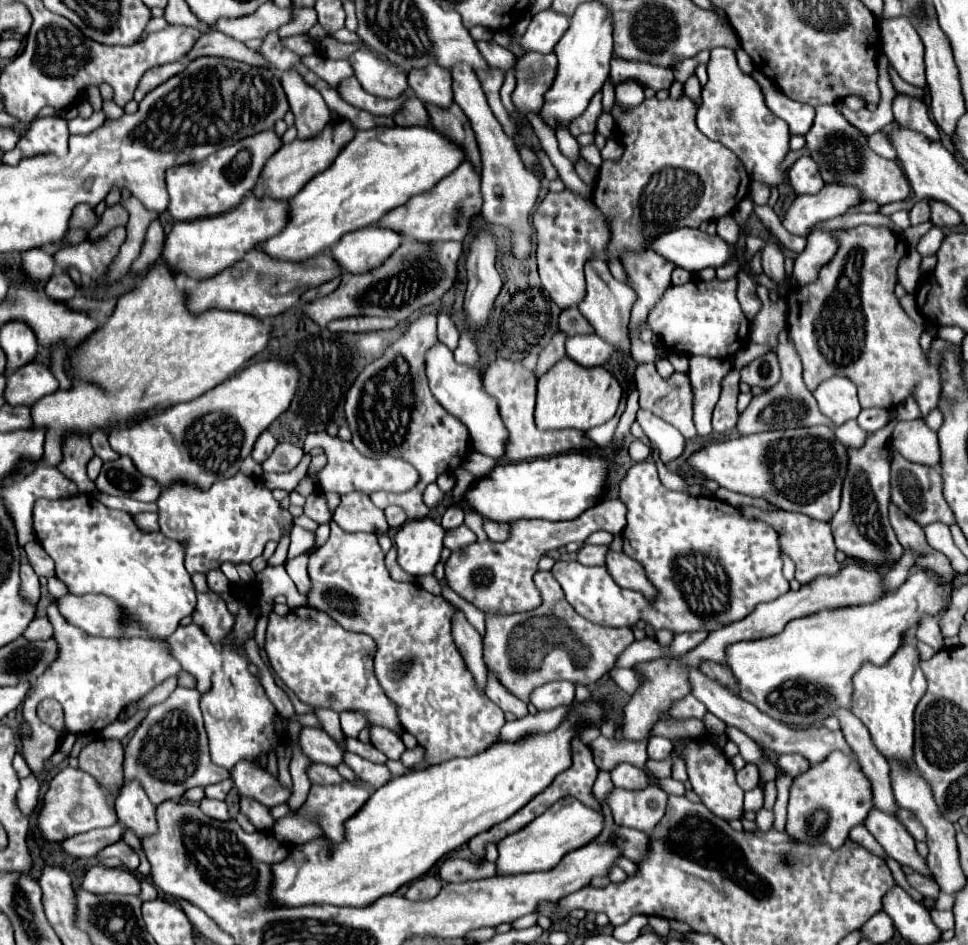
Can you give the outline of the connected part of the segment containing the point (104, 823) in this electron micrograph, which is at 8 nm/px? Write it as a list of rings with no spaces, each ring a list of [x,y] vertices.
[[[65,767],[51,779],[37,821],[41,837],[45,841],[63,841],[67,837],[87,833],[97,827],[111,827],[117,823],[117,815],[109,799],[109,791],[103,789],[97,783],[97,779],[93,779],[89,773],[81,769]]]

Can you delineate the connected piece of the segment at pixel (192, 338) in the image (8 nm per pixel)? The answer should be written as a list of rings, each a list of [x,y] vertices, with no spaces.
[[[169,265],[151,267],[149,273],[119,299],[113,315],[97,329],[97,333],[93,333],[93,337],[89,337],[83,345],[71,351],[69,365],[73,389],[45,395],[33,405],[33,419],[37,419],[37,427],[49,427],[43,465],[55,467],[61,461],[61,441],[65,433],[93,433],[99,427],[111,427],[135,413],[151,411],[159,405],[163,405],[165,409],[167,405],[171,407],[177,403],[193,401],[205,391],[233,377],[245,361],[249,361],[267,347],[271,337],[271,323],[261,321],[253,315],[225,309],[209,309],[195,315],[187,309],[187,295],[185,291],[177,289],[175,275],[177,273]]]

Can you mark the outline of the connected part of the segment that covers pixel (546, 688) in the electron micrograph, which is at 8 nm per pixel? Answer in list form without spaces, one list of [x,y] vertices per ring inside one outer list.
[[[569,681],[547,683],[543,687],[537,687],[529,695],[529,701],[537,707],[537,711],[549,711],[559,705],[571,705],[573,699],[575,699],[575,685]]]

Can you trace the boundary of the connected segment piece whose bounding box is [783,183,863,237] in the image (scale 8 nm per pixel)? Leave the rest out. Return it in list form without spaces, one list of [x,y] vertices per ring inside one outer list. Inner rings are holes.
[[[825,183],[815,195],[799,195],[789,207],[783,227],[793,235],[809,235],[809,229],[819,223],[847,213],[851,207],[863,203],[861,191],[851,185]]]

